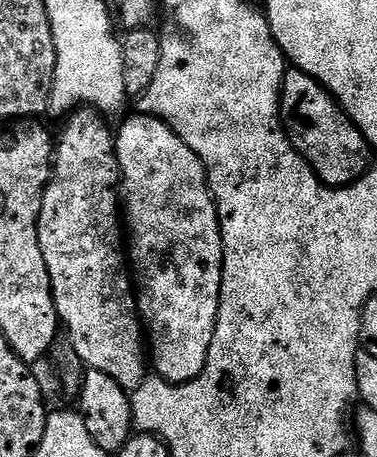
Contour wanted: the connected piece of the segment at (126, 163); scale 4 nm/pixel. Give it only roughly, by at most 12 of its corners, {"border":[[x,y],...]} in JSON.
{"border":[[152,115],[115,152],[154,374],[193,383],[223,284],[197,153]]}

